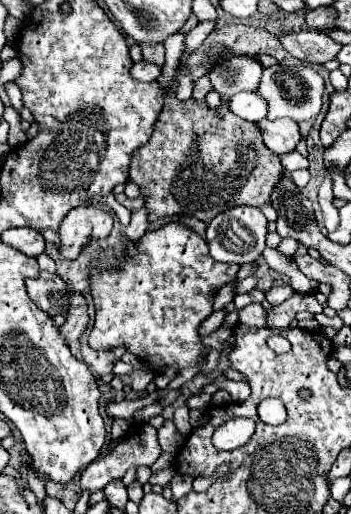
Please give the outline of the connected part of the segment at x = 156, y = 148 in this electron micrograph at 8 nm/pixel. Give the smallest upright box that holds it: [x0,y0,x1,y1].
[130,93,284,223]

